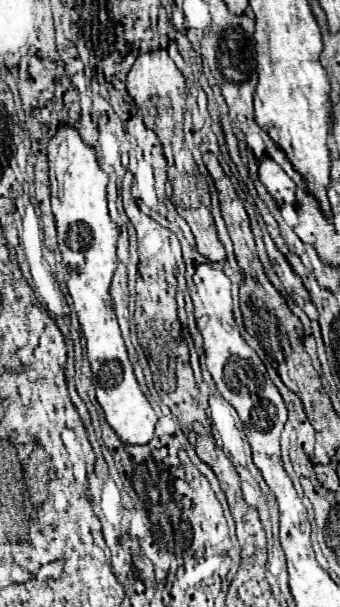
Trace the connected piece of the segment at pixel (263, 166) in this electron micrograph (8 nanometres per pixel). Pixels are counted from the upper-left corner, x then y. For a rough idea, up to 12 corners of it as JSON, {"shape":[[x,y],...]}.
{"shape":[[270,158],[258,178],[274,200],[296,202],[296,184]]}

